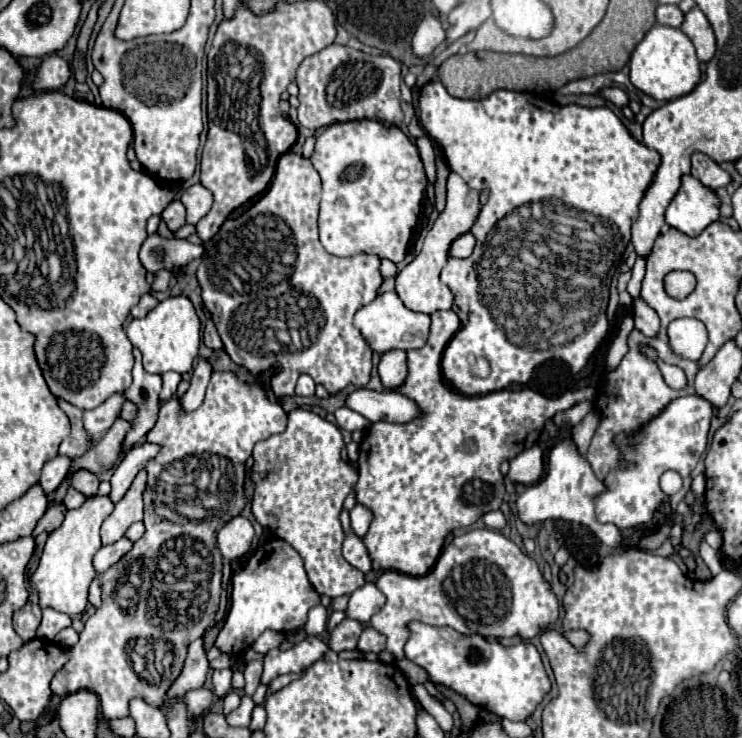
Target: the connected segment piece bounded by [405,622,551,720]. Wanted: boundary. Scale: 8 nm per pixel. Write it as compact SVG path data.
M411 622L409 630L411 636L405 644L409 660L423 666L435 684L463 694L469 702L485 706L499 718L527 720L551 690L541 656L531 642L505 648L497 640L487 640L479 634L463 636L449 626L429 626L423 622Z

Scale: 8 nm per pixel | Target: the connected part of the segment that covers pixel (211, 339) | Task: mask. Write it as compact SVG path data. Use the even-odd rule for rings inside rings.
M211 320L205 324L205 330L203 330L203 342L205 342L205 346L211 348L211 350L221 350L221 348L223 348L221 338L219 338L219 334L217 334L217 330L215 330L215 326L213 326Z

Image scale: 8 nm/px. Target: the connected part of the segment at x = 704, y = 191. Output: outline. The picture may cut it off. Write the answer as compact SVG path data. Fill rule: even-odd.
M683 176L675 200L667 206L665 222L689 236L697 236L711 222L719 220L721 198L693 176Z

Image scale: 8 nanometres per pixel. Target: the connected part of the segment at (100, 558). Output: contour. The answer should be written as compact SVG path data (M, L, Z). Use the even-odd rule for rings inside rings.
M121 538L117 540L115 544L109 544L109 546L101 546L101 550L95 554L93 558L93 566L99 574L103 574L107 568L111 568L113 564L117 564L129 550L133 548L133 542L129 538Z

